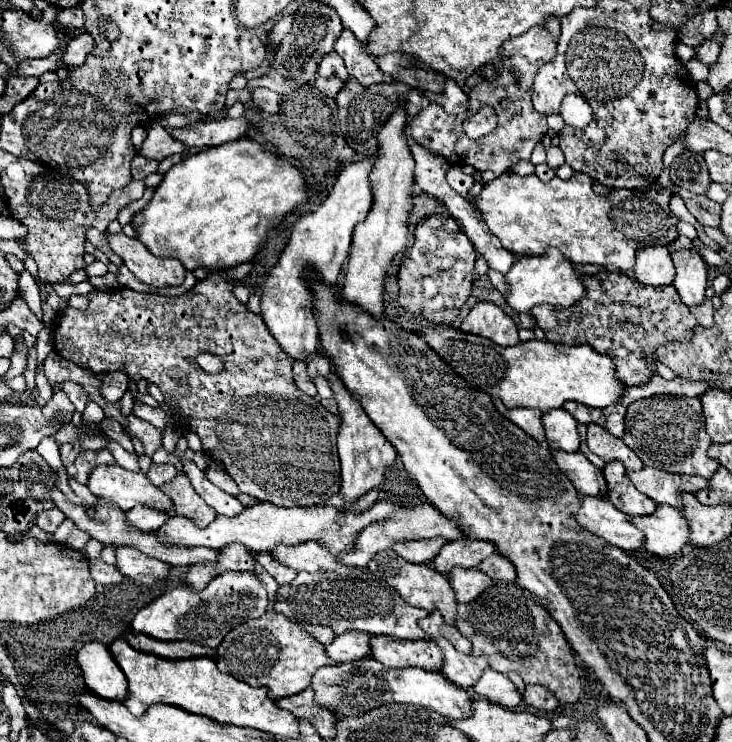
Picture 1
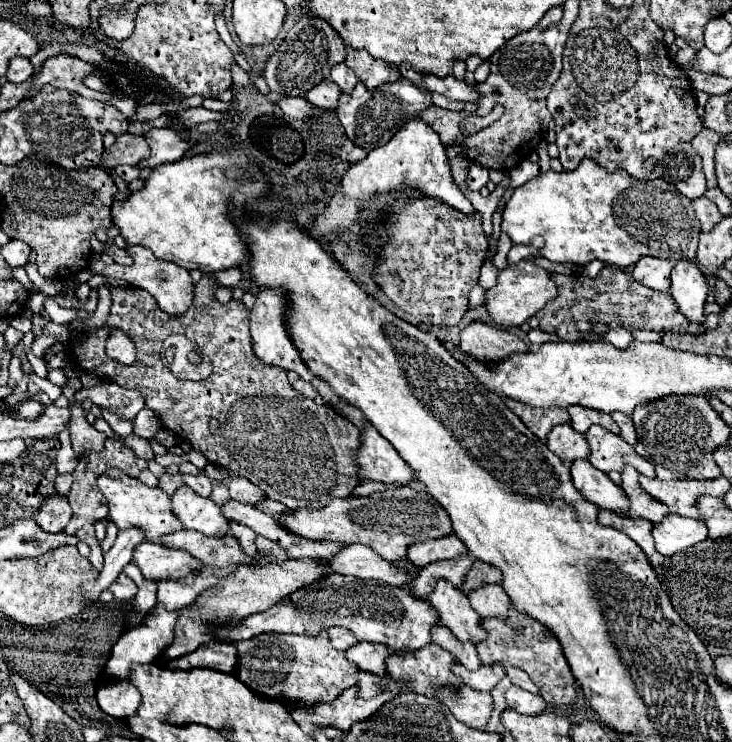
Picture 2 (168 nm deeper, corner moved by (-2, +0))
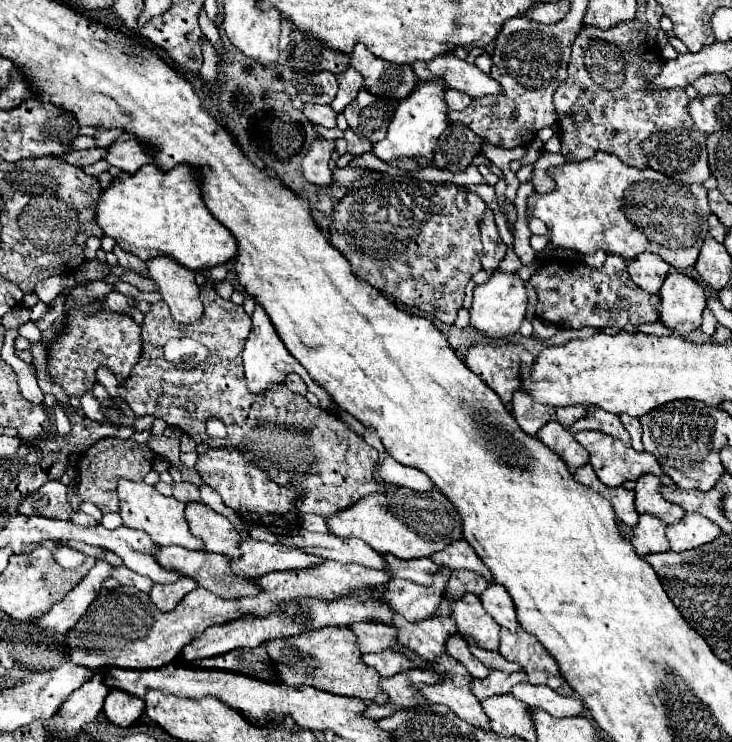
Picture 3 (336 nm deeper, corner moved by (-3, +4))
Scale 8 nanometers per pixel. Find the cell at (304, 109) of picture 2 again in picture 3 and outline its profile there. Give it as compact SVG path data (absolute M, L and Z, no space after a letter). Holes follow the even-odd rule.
M306 103L302 113L314 123L314 125L322 125L322 127L336 127L336 113L330 105L312 105Z

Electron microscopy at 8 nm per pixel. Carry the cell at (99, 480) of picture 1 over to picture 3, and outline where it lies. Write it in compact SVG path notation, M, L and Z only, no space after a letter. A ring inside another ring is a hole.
M120 479L118 481L118 497L120 497L120 517L124 521L124 527L130 529L140 529L144 533L150 535L150 539L156 545L180 545L186 549L202 549L202 541L196 539L190 529L188 523L184 519L184 503L180 503L174 497L164 497L160 495L152 485L142 483L134 483L128 479Z

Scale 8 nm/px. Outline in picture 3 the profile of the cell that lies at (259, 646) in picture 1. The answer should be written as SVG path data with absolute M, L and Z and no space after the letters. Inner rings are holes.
M322 627L318 631L306 631L296 637L282 637L262 643L272 659L272 669L286 685L310 685L320 691L328 691L344 697L358 697L362 701L386 703L388 697L378 691L380 675L374 667L362 663L362 653L356 647L356 637L348 627Z

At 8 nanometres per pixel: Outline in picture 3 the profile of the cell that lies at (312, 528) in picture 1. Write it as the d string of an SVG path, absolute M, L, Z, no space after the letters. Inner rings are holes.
M390 487L386 493L370 493L354 505L326 517L326 525L332 535L358 537L374 551L392 553L398 559L430 557L462 537L462 519L438 489L418 493L408 487Z

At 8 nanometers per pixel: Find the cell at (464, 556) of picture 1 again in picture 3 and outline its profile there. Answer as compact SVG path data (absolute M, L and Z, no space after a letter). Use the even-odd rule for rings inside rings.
M440 567L434 573L434 583L430 587L416 585L404 579L392 579L382 599L390 607L394 607L394 611L400 611L400 615L404 615L408 621L422 621L434 615L436 607L442 601L442 593L450 575L452 569Z

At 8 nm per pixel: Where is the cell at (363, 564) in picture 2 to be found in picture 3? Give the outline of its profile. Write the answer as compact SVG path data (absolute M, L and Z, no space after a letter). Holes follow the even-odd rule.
M382 553L384 559L384 571L390 573L392 579L408 579L418 585L430 585L432 583L432 573L438 571L438 565L430 561L430 557L420 557L420 559L408 559L402 561L390 553Z

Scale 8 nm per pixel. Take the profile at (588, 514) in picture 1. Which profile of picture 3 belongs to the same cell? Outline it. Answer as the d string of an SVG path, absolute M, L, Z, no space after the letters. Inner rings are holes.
M646 513L640 515L638 527L632 529L632 527L624 525L624 531L630 535L630 541L640 557L650 555L650 553L662 553L662 551L670 549L664 529L666 529L666 523L662 523L658 517L650 517Z

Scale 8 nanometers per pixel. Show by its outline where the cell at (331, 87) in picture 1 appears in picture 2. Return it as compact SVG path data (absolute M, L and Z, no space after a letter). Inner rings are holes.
M321 81L317 83L313 89L309 89L309 93L305 93L307 101L319 109L325 111L337 111L337 101L341 95L341 90L333 81Z

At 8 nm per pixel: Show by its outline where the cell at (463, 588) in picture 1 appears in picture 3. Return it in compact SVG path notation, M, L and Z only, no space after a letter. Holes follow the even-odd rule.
M498 583L488 585L488 589L480 595L480 601L482 601L482 607L486 609L486 613L498 625L502 625L502 627L506 627L510 631L516 631L518 629L514 603L512 603L508 591L502 585L498 585Z

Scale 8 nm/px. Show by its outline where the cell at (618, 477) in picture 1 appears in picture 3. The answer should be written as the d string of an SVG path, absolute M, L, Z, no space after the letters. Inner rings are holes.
M644 473L642 477L638 477L636 489L634 489L634 493L636 493L636 511L654 515L654 517L658 517L658 519L662 519L664 523L670 525L670 523L682 519L682 515L686 515L686 513L676 503L666 501L660 495L658 485L660 485L660 479L652 473Z

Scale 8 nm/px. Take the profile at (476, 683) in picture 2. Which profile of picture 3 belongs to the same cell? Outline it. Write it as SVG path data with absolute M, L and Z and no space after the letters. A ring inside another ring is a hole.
M490 671L488 677L484 679L472 679L470 681L470 691L478 697L490 697L490 695L502 695L512 689L512 685L524 681L524 673L504 673L504 671Z

